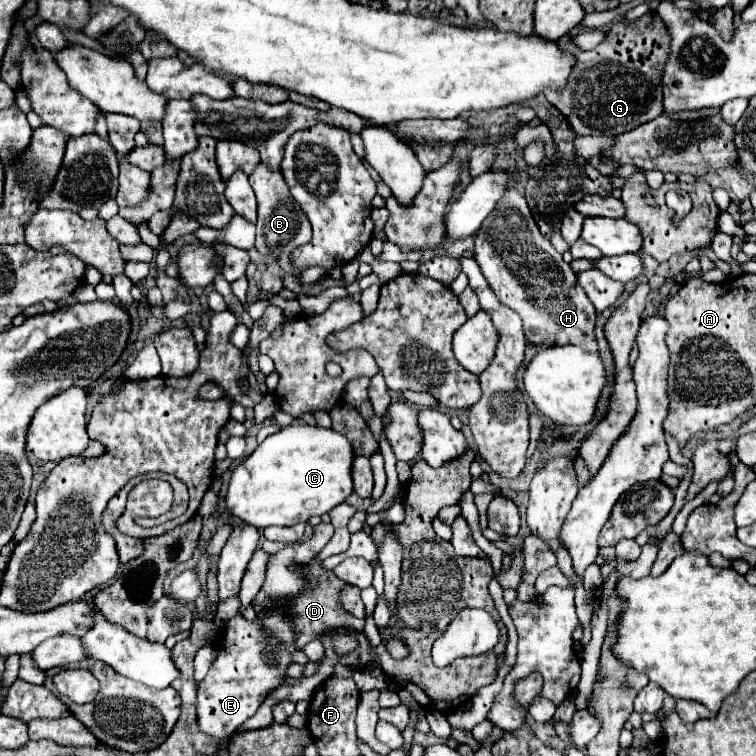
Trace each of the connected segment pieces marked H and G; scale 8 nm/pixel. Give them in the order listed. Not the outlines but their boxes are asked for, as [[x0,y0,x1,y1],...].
[[474,188,598,352],[546,12,670,136]]

